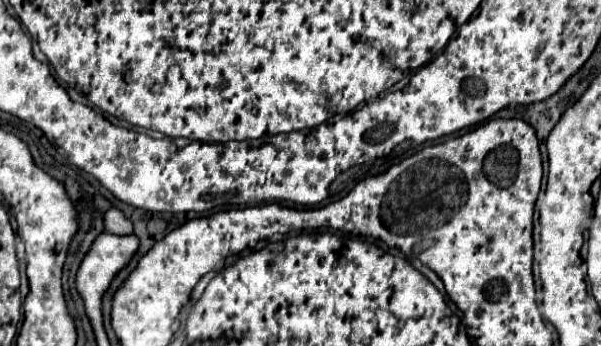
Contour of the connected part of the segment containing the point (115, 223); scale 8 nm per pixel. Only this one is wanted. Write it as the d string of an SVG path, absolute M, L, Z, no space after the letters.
M109 209L105 213L105 231L113 235L131 235L133 225L129 219L125 219L125 215L119 209Z

